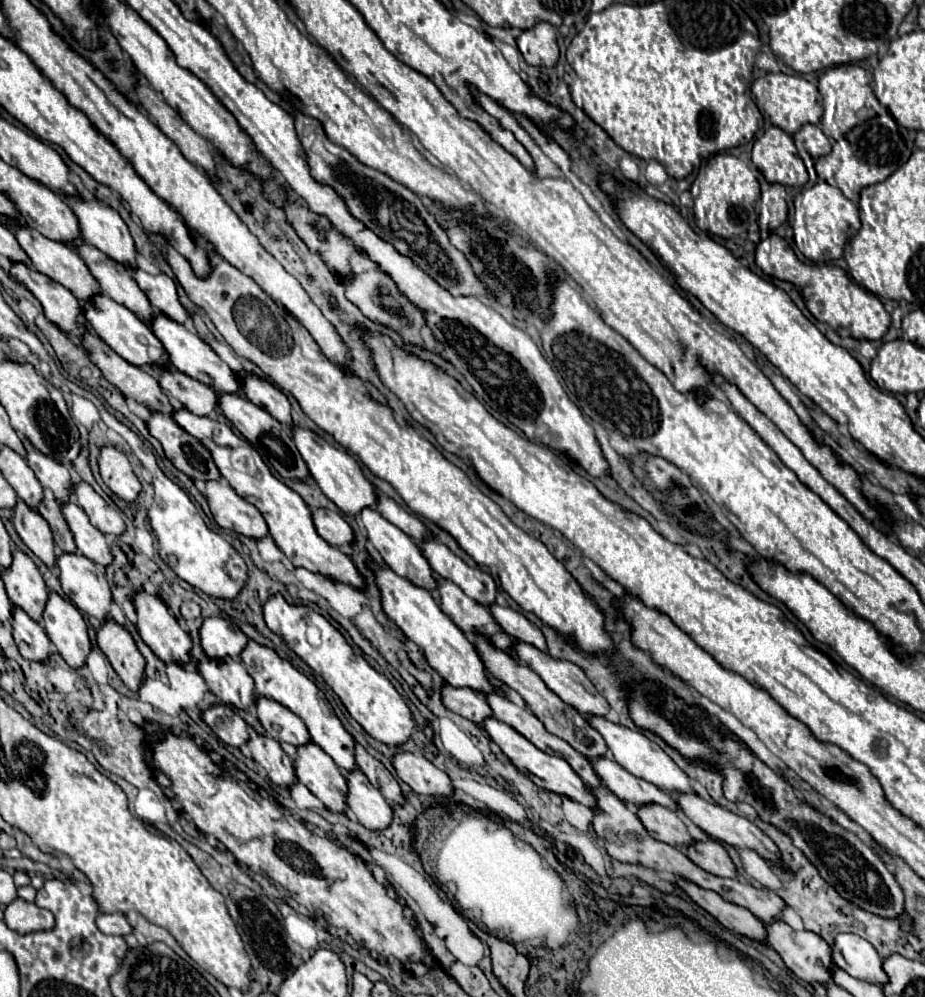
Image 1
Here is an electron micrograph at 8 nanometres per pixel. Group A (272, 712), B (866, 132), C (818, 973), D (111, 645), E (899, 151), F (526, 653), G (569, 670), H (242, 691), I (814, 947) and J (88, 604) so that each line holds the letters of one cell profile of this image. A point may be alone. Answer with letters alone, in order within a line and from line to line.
A
B E
C I
D
F G
H
J

